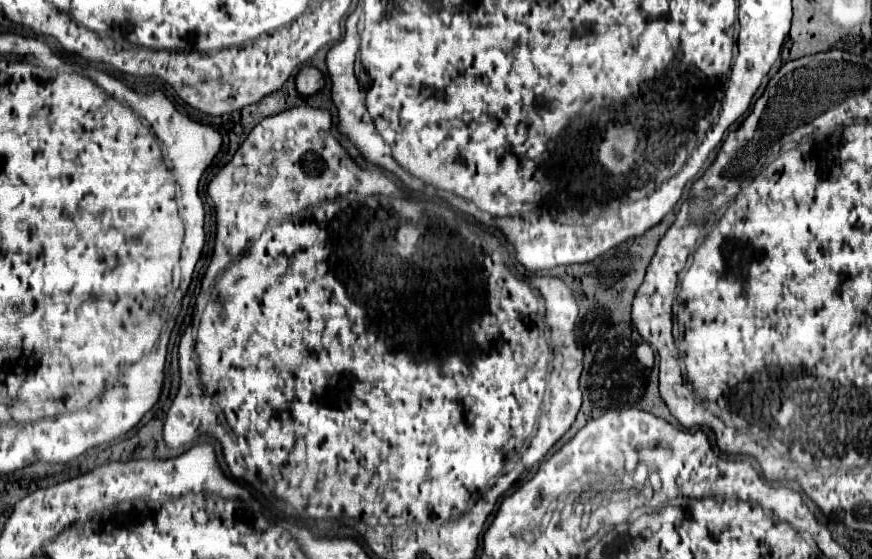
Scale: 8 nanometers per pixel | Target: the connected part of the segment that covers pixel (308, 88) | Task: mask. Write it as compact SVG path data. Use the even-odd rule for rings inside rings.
M305 66L299 70L297 78L295 78L295 86L297 86L297 92L303 94L303 96L309 96L309 94L315 94L317 90L321 90L325 84L323 80L323 74L313 68L313 66Z

